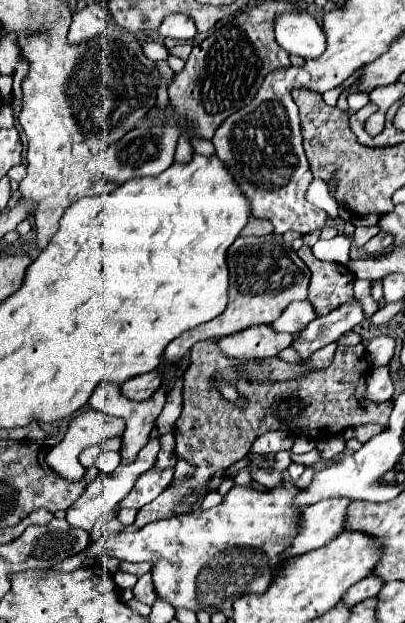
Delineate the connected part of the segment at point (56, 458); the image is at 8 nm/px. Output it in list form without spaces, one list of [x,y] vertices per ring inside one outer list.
[[[90,408],[90,410],[82,412],[82,414],[78,414],[78,416],[70,422],[70,428],[68,428],[68,432],[66,432],[66,438],[64,438],[60,444],[56,444],[56,446],[52,446],[52,448],[48,450],[46,462],[48,462],[48,466],[50,466],[56,474],[62,474],[62,476],[68,478],[68,480],[78,480],[78,478],[82,478],[84,472],[86,472],[86,468],[82,468],[82,464],[78,462],[80,452],[82,452],[84,448],[102,444],[102,442],[108,440],[108,438],[116,438],[116,436],[120,438],[120,436],[124,434],[124,428],[126,428],[124,418],[108,416],[108,414],[104,414],[104,412],[98,412],[98,410]]]

